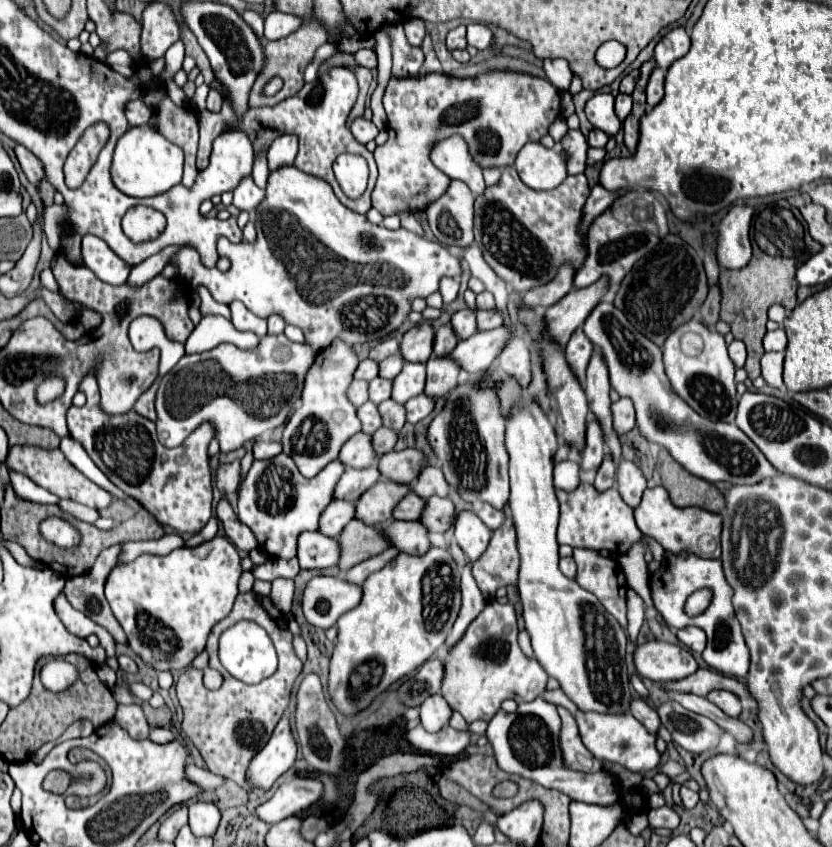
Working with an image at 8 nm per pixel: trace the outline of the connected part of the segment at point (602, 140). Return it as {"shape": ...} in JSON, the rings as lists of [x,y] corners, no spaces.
{"shape":[[[592,129],[592,131],[590,131],[590,137],[588,137],[588,145],[590,145],[590,147],[606,147],[608,139],[610,139],[610,137],[608,137],[602,129]]]}

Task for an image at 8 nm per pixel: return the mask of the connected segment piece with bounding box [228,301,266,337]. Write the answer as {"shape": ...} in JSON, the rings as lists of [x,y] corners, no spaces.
{"shape":[[[232,301],[228,307],[230,307],[230,315],[232,315],[232,325],[238,331],[250,329],[250,331],[258,333],[260,337],[266,335],[266,319],[260,319],[254,313],[250,313],[242,301]]]}

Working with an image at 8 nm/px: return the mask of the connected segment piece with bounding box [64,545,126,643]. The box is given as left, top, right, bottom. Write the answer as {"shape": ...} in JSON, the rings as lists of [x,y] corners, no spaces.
{"shape":[[[112,545],[104,549],[100,555],[106,555],[106,559],[104,561],[98,559],[98,563],[92,567],[90,573],[66,579],[64,591],[74,609],[88,615],[94,623],[106,627],[116,643],[126,643],[126,635],[116,617],[112,615],[112,609],[104,597],[104,581],[108,573],[116,567],[120,553],[122,545]]]}

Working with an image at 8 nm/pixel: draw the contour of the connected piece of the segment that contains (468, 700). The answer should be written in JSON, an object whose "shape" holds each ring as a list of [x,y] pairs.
{"shape":[[[488,601],[482,613],[468,625],[462,639],[446,651],[442,695],[452,711],[458,711],[468,724],[476,719],[490,721],[506,699],[524,703],[544,693],[548,675],[534,657],[522,653],[516,635],[518,623],[514,607],[510,603]]]}

